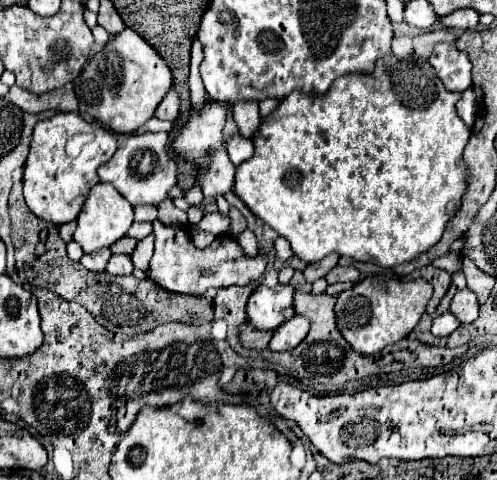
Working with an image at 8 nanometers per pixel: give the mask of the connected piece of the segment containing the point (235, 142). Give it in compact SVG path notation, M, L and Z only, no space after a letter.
M233 134L231 138L227 138L227 152L229 152L229 158L235 166L239 166L241 162L245 162L247 158L253 156L253 142L247 138L241 138L241 134Z

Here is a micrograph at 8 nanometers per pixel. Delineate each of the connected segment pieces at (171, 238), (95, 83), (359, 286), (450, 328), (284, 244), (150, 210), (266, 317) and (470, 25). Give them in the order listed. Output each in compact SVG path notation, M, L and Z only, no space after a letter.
M159 220L153 222L153 234L155 234L155 252L147 268L147 278L157 282L161 288L175 292L175 294L187 294L187 296L199 296L205 294L209 288L227 288L227 286L243 286L251 280L257 280L267 266L267 254L249 258L245 256L239 242L229 236L221 234L209 244L209 248L195 248L189 230L185 226L165 226Z
M131 28L115 34L73 80L79 110L89 112L99 122L109 124L119 132L131 132L145 124L155 114L155 108L163 100L163 94L169 92L169 88L171 70L167 62Z
M377 276L357 282L351 290L337 296L337 326L343 338L353 346L355 352L371 356L381 352L385 346L405 338L423 316L427 302L433 294L433 286L425 278L417 280L379 280Z
M445 312L441 316L437 316L433 320L433 326L431 326L431 332L435 336L449 336L451 332L455 332L457 328L461 326L461 322L457 322L457 316L453 316L451 312Z
M279 236L279 238L275 240L275 254L277 254L277 258L281 258L281 260L289 260L289 258L293 256L293 250L291 250L287 238L281 238L281 236Z
M137 206L135 208L135 220L153 222L157 218L157 206Z
M261 284L247 302L247 318L259 330L275 330L285 322L285 308L293 306L295 288L291 284L277 284L273 288Z
M469 8L455 10L453 14L441 16L439 20L443 26L453 28L453 30L475 30L479 26L479 14L475 10L469 10Z

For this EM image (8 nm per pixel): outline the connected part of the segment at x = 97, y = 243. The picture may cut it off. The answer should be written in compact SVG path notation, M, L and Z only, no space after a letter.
M99 182L87 196L79 216L77 216L77 230L73 240L83 248L83 252L95 252L99 248L109 248L113 242L123 238L133 224L133 206L125 202L125 198L117 192L115 186Z

